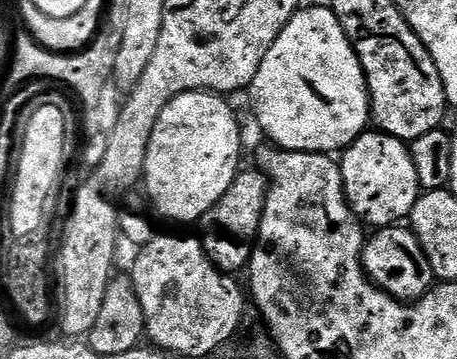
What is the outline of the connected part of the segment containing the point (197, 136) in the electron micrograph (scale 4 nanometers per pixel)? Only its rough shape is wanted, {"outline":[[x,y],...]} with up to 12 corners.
{"outline":[[188,91],[159,113],[144,194],[196,224],[242,166],[229,102]]}

